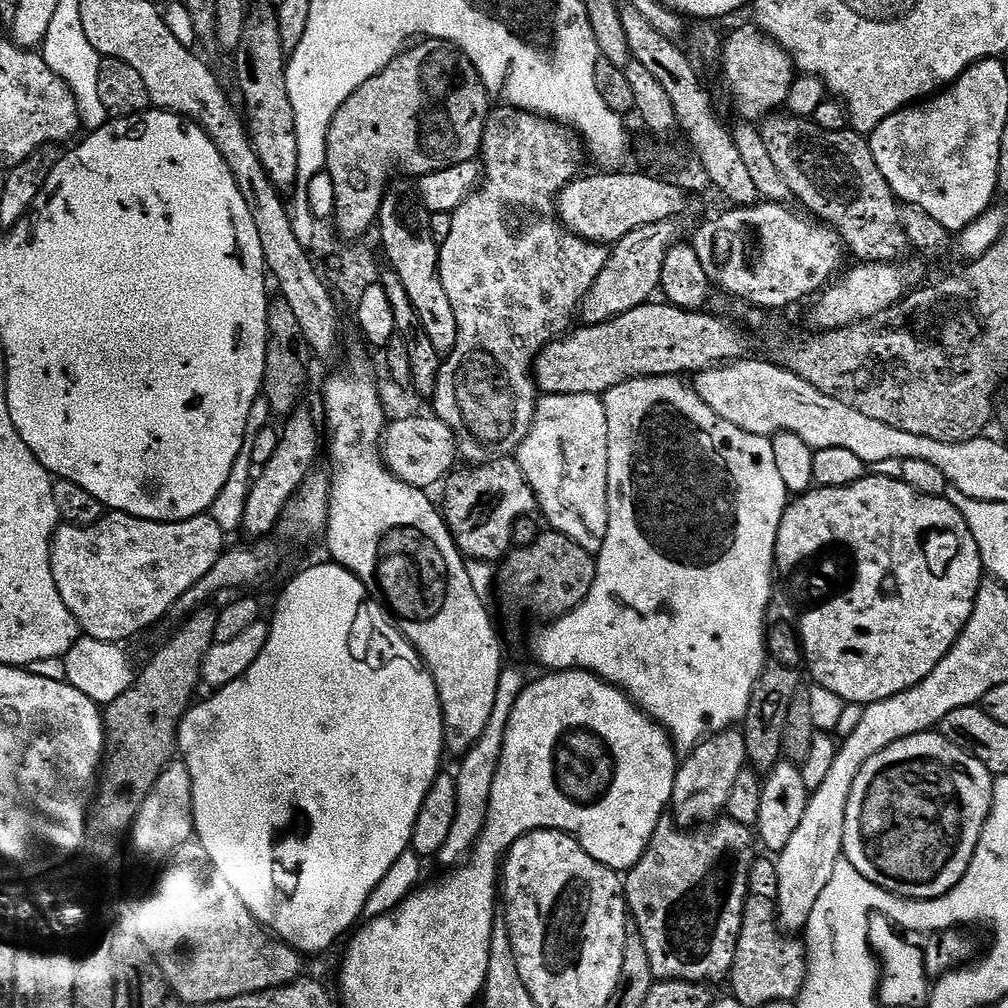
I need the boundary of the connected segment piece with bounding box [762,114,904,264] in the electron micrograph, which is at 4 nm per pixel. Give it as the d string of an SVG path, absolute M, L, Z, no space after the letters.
M776 114L769 115L763 121L762 135L766 142L766 150L770 150L770 158L774 158L778 170L788 184L789 193L793 197L796 195L809 208L807 209L809 213L814 212L812 214L815 217L835 228L844 242L845 249L851 255L853 252L857 256L855 258L857 261L869 264L895 261L896 251L899 250L904 236L902 204L892 193L892 188L886 182L886 178L882 178L882 170L878 170L874 162L867 139L855 130L842 132L812 130L808 136L809 121L807 119L783 115L780 117L776 117Z

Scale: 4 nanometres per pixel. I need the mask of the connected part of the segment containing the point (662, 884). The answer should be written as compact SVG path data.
M717 818L691 830L679 827L672 822L662 822L656 827L648 843L648 848L642 854L642 858L633 868L628 869L626 875L623 877L623 881L624 901L628 904L631 923L634 925L635 931L642 938L648 965L650 966L653 977L655 977L657 981L689 980L695 984L702 984L705 982L713 982L712 980L720 980L723 976L725 979L725 977L729 975L732 969L734 954L736 953L736 938L742 930L746 901L750 895L748 876L744 871L748 868L748 851L752 848L752 840L754 844L754 832L749 825L739 824L727 818Z

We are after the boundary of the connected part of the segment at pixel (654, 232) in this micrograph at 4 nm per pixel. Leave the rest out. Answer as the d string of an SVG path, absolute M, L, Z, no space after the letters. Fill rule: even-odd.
M663 220L661 224L647 224L622 238L609 251L608 261L598 274L594 286L586 294L583 304L578 309L578 316L585 325L601 324L613 320L615 316L626 314L626 310L634 310L638 306L649 303L652 295L657 295L662 266L669 248L677 243L675 223Z

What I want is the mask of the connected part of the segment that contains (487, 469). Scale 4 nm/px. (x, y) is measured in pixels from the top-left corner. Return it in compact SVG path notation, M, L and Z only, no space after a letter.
M497 458L488 460L484 464L462 468L453 471L443 485L443 488L445 487L444 504L442 503L443 518L448 523L448 529L452 531L452 537L456 539L456 545L460 547L465 557L485 562L503 561L513 547L512 531L517 520L521 520L523 516L532 516L537 511L536 495L532 493L532 487L526 482L514 458Z

